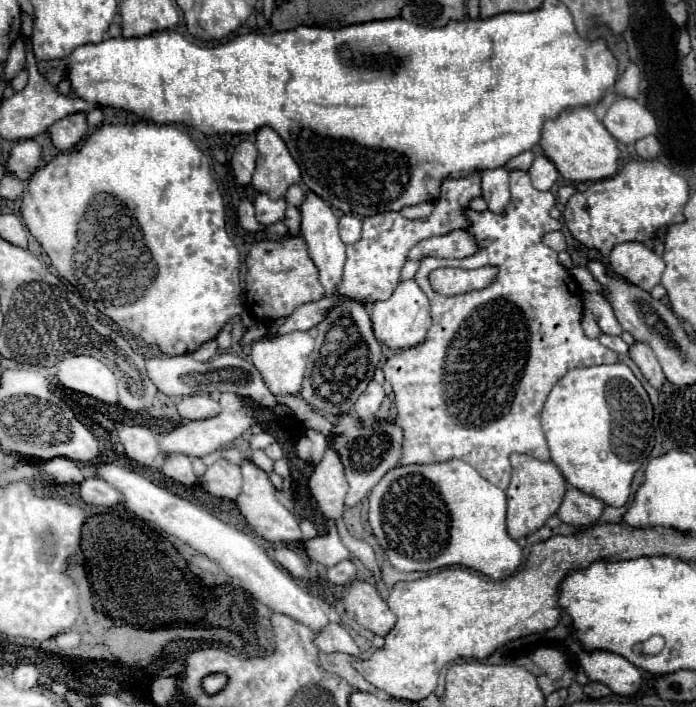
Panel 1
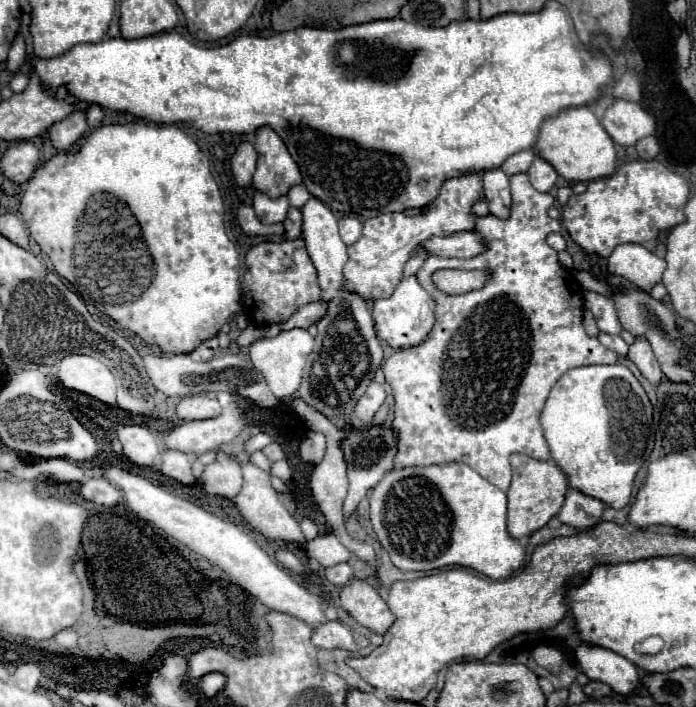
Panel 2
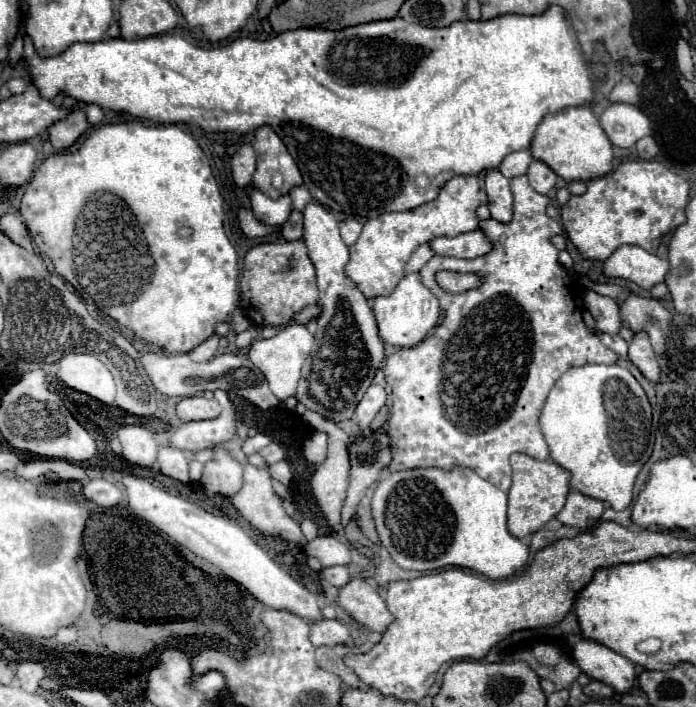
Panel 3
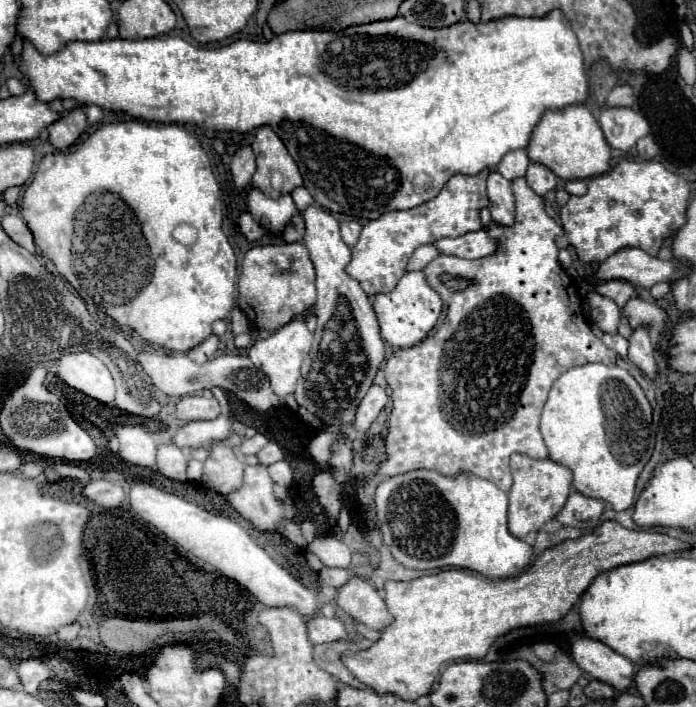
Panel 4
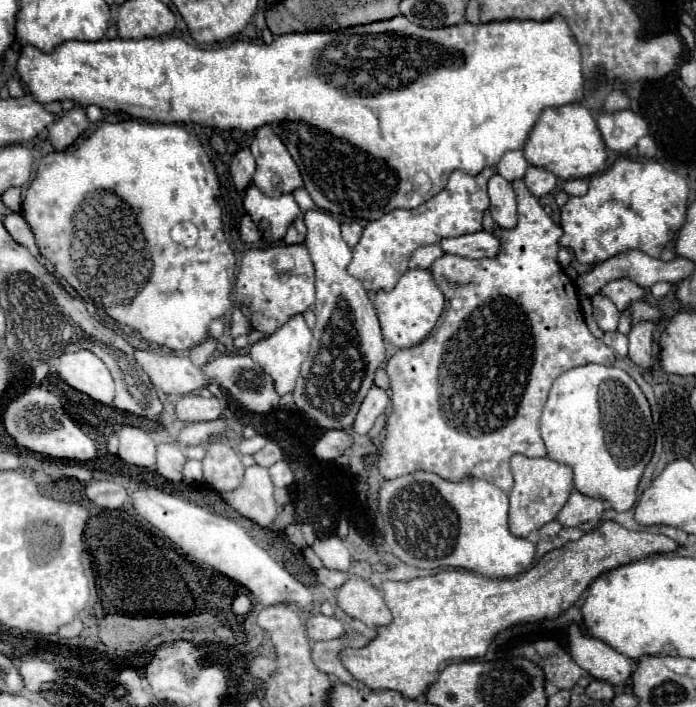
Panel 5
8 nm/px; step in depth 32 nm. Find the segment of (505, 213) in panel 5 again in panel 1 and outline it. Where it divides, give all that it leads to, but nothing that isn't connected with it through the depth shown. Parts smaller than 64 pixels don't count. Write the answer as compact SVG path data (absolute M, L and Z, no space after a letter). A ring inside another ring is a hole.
M504 168L482 172L482 196L488 202L488 210L494 214L504 214L510 202L508 172Z

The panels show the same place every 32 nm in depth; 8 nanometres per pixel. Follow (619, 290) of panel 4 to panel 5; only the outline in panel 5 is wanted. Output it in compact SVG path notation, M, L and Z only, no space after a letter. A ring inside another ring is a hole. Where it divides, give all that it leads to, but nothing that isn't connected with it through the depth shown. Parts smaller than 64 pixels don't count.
M618 278L618 280L612 280L608 282L604 288L602 288L602 294L608 296L618 310L626 310L630 304L634 302L646 302L646 296L648 296L648 290L638 286L634 280L630 278Z

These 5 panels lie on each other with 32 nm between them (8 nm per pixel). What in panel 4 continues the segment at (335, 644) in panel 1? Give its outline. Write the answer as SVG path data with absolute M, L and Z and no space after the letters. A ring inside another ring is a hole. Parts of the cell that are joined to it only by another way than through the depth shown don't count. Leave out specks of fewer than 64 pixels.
M322 614L308 618L308 638L312 644L334 642L334 640L342 640L346 636L348 636L348 632L338 618L326 618Z

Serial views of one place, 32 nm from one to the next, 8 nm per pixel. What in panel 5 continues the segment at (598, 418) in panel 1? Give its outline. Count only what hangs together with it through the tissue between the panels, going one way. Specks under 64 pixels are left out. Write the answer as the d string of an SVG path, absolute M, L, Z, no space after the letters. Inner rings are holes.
M584 364L558 376L550 388L548 402L542 412L540 434L546 444L548 458L564 462L574 470L574 488L578 492L608 500L618 512L634 506L642 472L654 452L654 428L648 400L624 370L602 364Z

